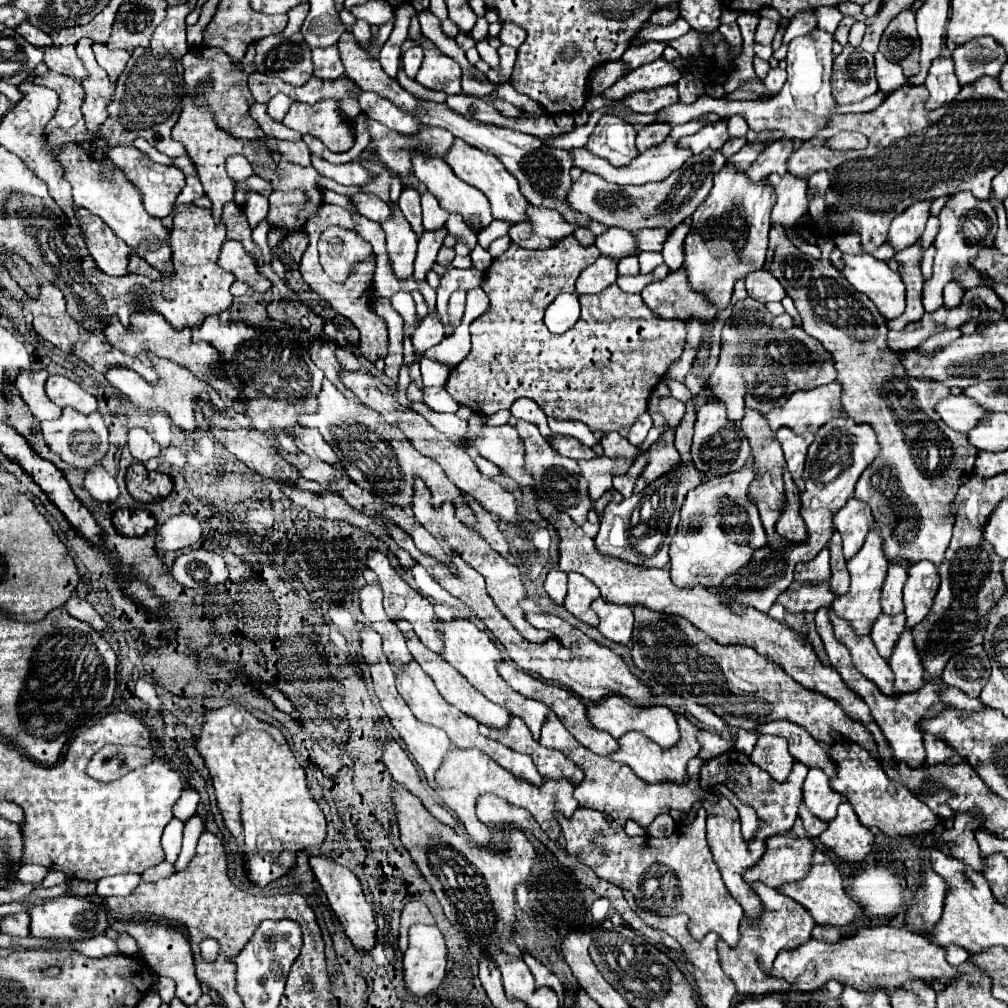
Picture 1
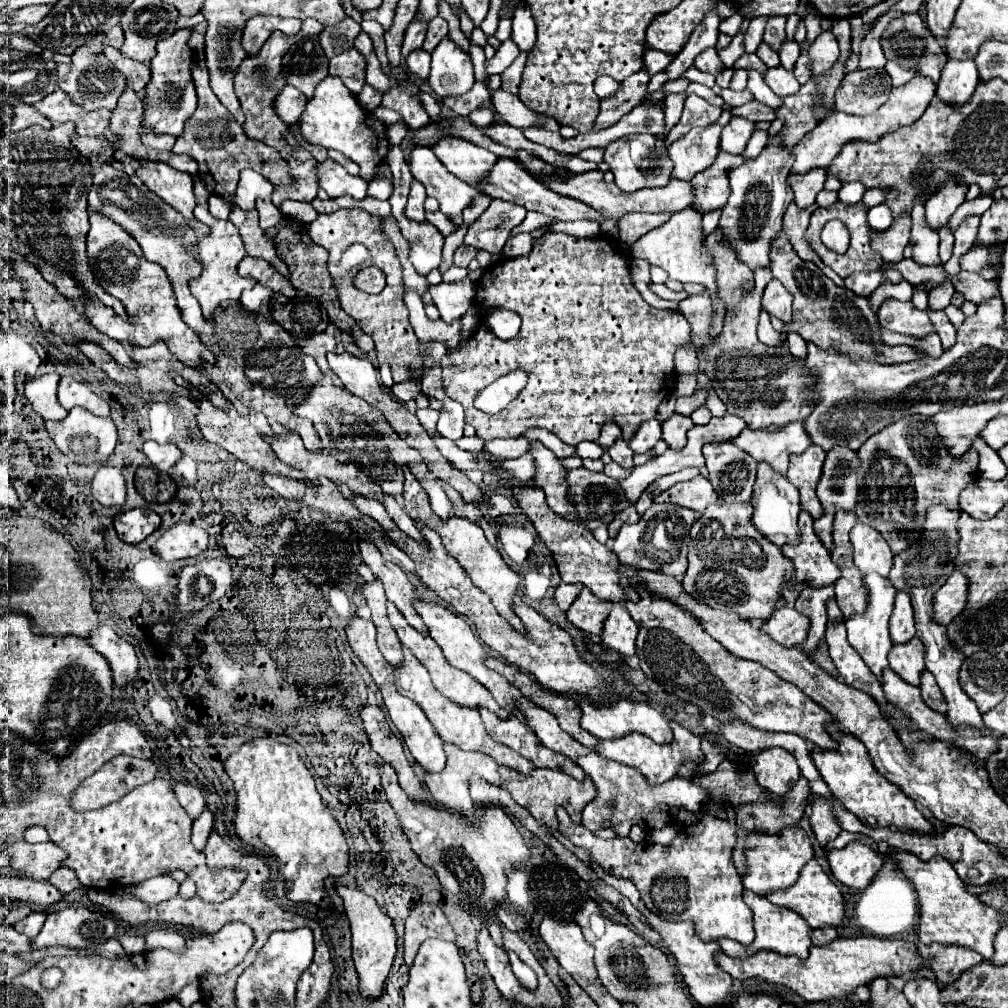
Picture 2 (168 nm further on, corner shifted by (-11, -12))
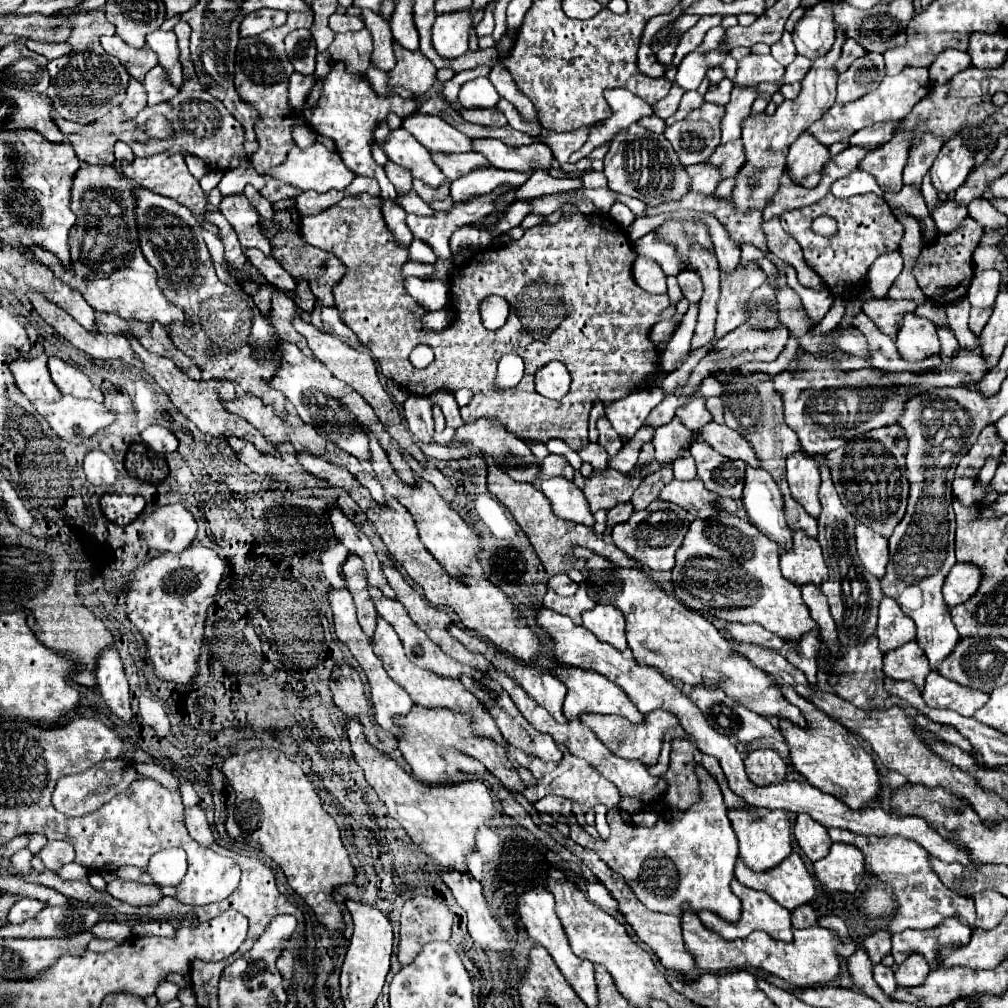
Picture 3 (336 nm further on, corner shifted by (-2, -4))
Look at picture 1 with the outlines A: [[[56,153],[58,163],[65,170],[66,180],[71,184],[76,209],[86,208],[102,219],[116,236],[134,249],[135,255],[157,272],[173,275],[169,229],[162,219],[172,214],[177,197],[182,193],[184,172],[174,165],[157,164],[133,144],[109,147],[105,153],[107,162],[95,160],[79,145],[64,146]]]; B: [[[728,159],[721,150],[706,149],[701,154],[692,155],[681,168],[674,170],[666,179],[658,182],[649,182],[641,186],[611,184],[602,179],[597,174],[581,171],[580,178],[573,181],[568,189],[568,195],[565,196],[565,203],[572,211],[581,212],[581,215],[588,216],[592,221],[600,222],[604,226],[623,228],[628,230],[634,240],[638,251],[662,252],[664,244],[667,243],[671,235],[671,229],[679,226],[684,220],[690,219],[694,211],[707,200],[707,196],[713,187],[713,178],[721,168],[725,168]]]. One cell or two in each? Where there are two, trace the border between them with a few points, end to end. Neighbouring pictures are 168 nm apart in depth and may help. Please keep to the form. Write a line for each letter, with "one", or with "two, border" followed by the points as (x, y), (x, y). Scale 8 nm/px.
A: two, border (107, 162), (112, 162), (123, 171), (141, 194), (144, 208), (151, 215), (161, 219)
B: two, border (669, 230), (660, 226), (651, 228), (641, 227), (631, 232)

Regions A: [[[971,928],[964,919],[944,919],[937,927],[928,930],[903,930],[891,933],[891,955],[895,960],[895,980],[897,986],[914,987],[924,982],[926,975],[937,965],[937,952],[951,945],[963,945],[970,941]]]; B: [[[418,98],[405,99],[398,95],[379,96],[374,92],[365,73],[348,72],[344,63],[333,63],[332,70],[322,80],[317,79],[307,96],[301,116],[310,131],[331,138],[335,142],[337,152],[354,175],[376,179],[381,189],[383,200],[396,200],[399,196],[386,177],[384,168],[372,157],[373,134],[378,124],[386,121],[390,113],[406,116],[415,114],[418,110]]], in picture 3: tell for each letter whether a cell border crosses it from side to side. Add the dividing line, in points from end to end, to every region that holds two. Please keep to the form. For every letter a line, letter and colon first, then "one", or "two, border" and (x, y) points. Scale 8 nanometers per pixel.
A: two, border (895, 966), (908, 955), (918, 952), (923, 956), (930, 969)
B: one

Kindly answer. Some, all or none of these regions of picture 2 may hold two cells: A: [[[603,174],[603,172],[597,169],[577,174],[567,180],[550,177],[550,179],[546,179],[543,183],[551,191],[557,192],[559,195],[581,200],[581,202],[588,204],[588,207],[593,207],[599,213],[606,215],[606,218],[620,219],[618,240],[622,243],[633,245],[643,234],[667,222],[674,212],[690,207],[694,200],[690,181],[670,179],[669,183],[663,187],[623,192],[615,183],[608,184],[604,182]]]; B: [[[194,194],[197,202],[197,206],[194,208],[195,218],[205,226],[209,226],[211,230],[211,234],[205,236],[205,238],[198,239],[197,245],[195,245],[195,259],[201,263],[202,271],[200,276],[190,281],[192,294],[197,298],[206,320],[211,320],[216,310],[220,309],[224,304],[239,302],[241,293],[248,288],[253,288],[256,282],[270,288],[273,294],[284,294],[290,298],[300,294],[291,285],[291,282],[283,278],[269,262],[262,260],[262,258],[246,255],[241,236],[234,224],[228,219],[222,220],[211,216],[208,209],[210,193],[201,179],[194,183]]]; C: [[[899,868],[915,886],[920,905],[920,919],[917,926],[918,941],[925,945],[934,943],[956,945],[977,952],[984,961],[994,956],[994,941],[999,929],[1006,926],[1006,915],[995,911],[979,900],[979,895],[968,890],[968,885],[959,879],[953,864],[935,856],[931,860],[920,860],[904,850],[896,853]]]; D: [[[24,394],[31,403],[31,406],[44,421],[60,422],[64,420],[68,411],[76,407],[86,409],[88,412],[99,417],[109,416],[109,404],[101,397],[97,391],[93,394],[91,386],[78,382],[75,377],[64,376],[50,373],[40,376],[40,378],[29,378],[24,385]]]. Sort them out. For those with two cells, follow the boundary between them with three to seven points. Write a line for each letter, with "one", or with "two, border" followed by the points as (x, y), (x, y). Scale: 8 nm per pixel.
A: two, border (672, 214), (668, 212), (633, 211), (627, 212), (620, 219)
B: two, border (246, 255), (237, 264), (237, 272), (241, 276), (252, 277), (256, 281)
C: one
D: two, border (60, 377), (57, 384), (56, 397), (57, 401), (67, 411)

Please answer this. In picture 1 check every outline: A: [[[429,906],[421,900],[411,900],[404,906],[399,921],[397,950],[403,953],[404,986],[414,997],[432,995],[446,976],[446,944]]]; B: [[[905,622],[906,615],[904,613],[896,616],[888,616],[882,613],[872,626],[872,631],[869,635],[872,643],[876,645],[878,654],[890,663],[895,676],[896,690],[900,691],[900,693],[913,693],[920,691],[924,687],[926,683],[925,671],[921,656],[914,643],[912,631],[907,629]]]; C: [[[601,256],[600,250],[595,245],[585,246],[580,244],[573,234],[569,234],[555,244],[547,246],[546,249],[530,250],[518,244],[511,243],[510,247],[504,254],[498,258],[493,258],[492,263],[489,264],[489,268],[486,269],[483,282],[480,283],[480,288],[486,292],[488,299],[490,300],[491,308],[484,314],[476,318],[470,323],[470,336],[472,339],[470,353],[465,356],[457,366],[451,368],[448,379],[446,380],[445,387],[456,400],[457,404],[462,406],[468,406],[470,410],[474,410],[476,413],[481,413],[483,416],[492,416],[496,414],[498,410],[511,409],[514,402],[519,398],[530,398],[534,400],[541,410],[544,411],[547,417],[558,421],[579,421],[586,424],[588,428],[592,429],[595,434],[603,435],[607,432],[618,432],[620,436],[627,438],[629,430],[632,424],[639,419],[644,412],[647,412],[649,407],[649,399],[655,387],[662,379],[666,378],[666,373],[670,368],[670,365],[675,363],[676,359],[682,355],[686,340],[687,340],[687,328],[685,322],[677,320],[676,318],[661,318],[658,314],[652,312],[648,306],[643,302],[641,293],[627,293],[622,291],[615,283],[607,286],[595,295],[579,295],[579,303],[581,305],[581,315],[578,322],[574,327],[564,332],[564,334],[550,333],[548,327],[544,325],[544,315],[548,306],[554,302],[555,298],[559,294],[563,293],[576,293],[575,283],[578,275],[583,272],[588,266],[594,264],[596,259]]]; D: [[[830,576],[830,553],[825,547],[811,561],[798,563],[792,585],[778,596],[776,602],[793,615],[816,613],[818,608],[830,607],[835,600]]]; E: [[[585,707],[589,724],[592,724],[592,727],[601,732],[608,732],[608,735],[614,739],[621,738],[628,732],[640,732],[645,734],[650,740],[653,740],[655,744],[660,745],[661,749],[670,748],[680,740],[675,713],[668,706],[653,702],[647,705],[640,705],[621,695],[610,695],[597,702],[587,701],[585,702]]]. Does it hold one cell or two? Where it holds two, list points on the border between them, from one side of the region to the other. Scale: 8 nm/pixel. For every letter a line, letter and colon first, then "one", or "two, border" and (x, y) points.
A: two, border (434, 925), (419, 922), (413, 924), (408, 931), (408, 942), (404, 952)
B: two, border (907, 629), (896, 640), (887, 661)
C: one
D: two, border (793, 583), (795, 582), (798, 585), (828, 583)
E: one

